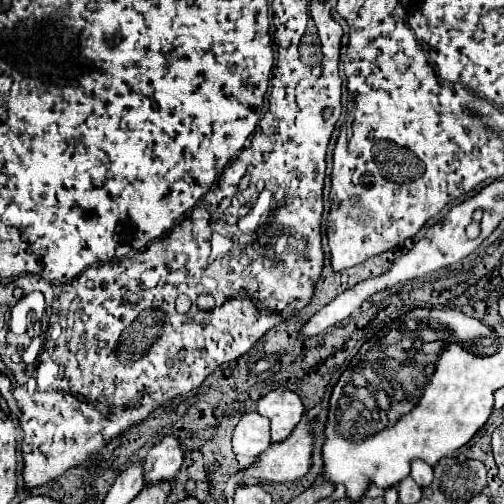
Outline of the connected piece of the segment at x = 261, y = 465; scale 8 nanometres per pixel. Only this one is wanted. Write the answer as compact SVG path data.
M307 418L301 420L301 424L293 430L293 434L281 442L273 444L269 450L265 450L257 462L253 462L241 478L241 484L255 484L257 480L269 480L269 482L291 482L297 478L303 478L311 466L311 448L313 448L313 428Z

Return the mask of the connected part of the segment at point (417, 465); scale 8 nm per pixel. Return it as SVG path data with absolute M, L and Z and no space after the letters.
M413 460L411 462L411 478L421 486L429 486L433 482L433 468L429 464L425 464L423 460Z

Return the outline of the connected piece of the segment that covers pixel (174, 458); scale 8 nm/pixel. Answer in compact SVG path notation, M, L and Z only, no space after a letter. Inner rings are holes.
M165 436L157 446L153 446L145 458L143 476L145 484L159 484L161 480L173 480L183 464L183 454L179 448L179 440L173 436Z

